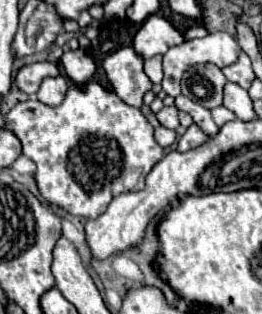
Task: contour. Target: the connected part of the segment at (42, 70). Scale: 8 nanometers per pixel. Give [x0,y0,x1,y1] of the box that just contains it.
[16,62,58,94]

